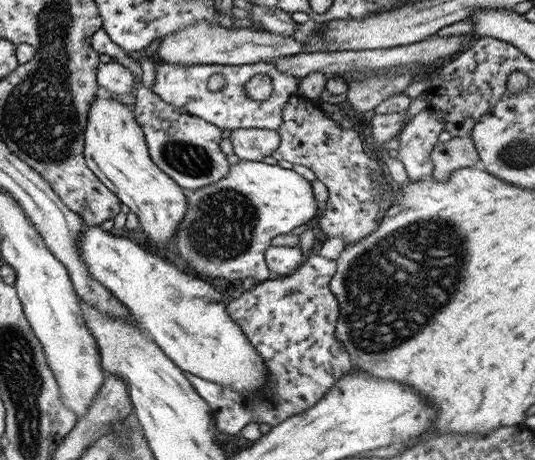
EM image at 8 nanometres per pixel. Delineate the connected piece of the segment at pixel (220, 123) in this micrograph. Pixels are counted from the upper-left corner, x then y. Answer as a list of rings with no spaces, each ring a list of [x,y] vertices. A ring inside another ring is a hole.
[[[154,62],[155,79],[151,92],[163,102],[186,114],[205,120],[219,130],[235,128],[263,128],[277,130],[281,124],[281,112],[290,96],[296,94],[299,79],[282,73],[273,63],[220,65],[220,64],[187,64]],[[213,74],[223,76],[223,87],[217,91],[207,89],[207,80]],[[255,74],[266,74],[270,78],[272,91],[267,100],[252,100],[243,93],[243,84]]]

